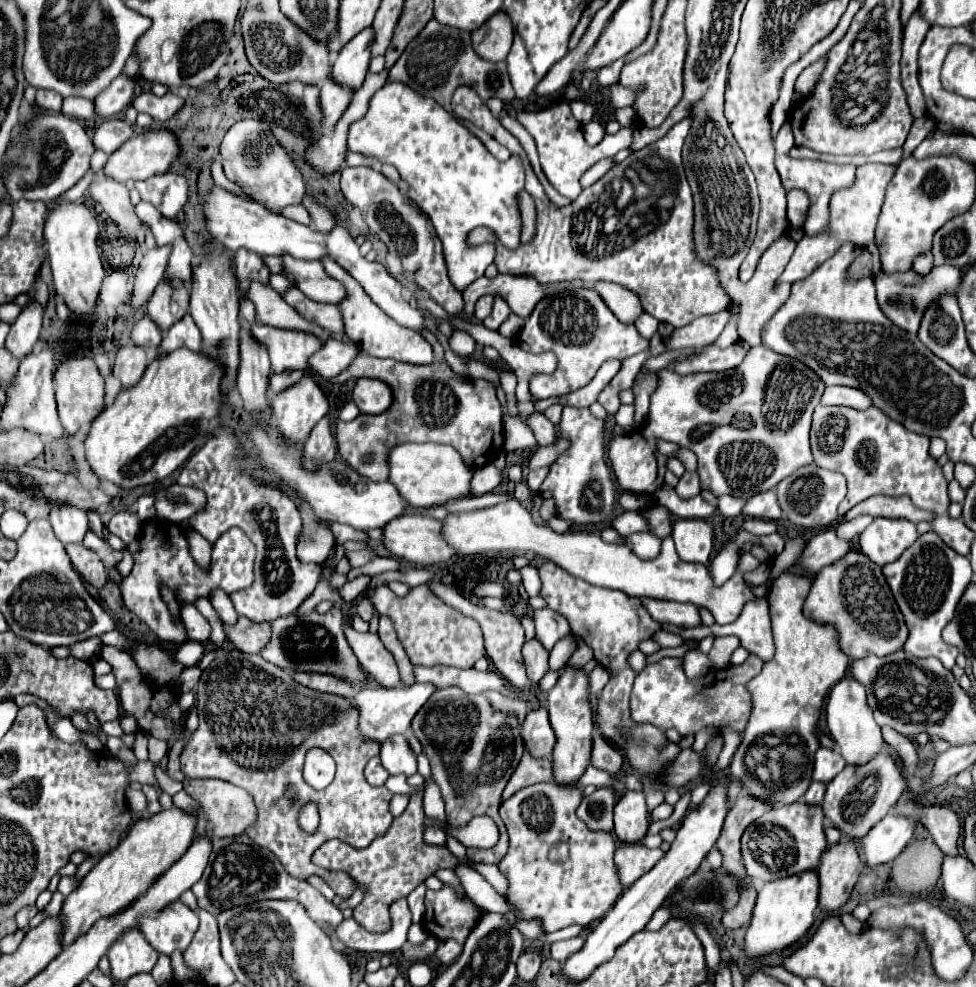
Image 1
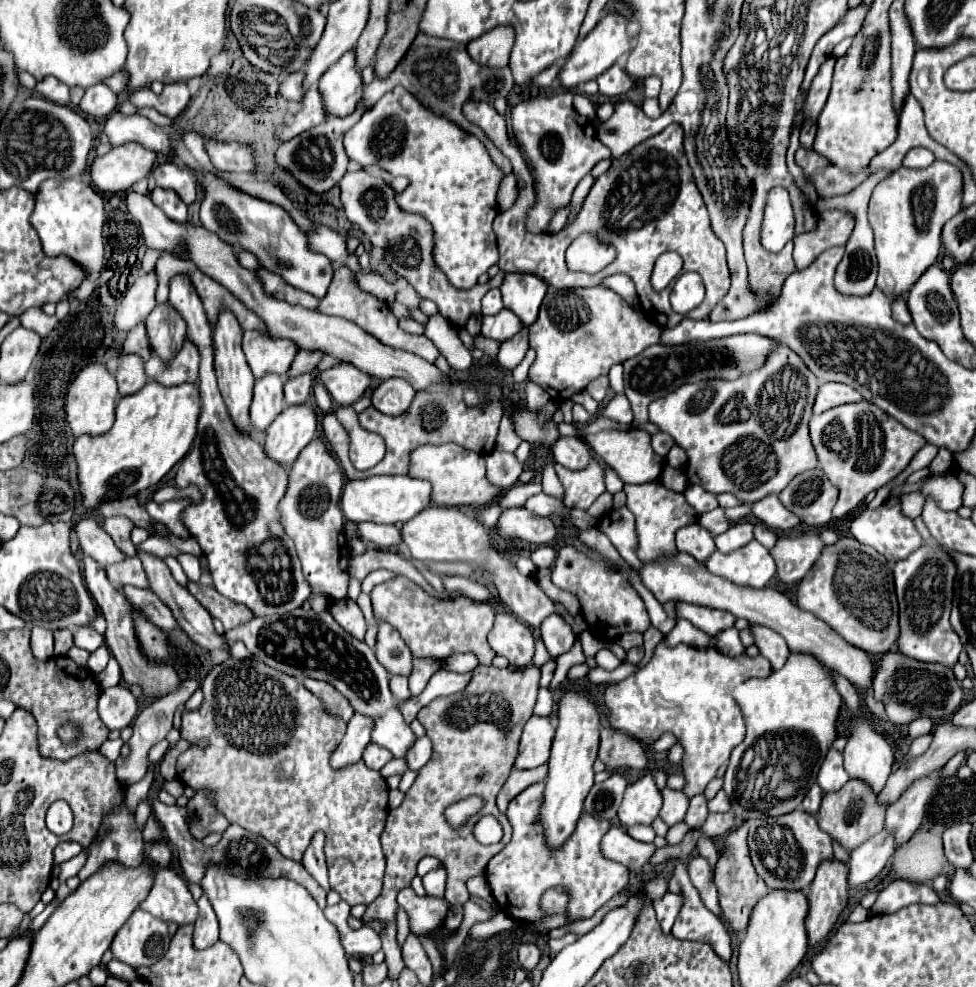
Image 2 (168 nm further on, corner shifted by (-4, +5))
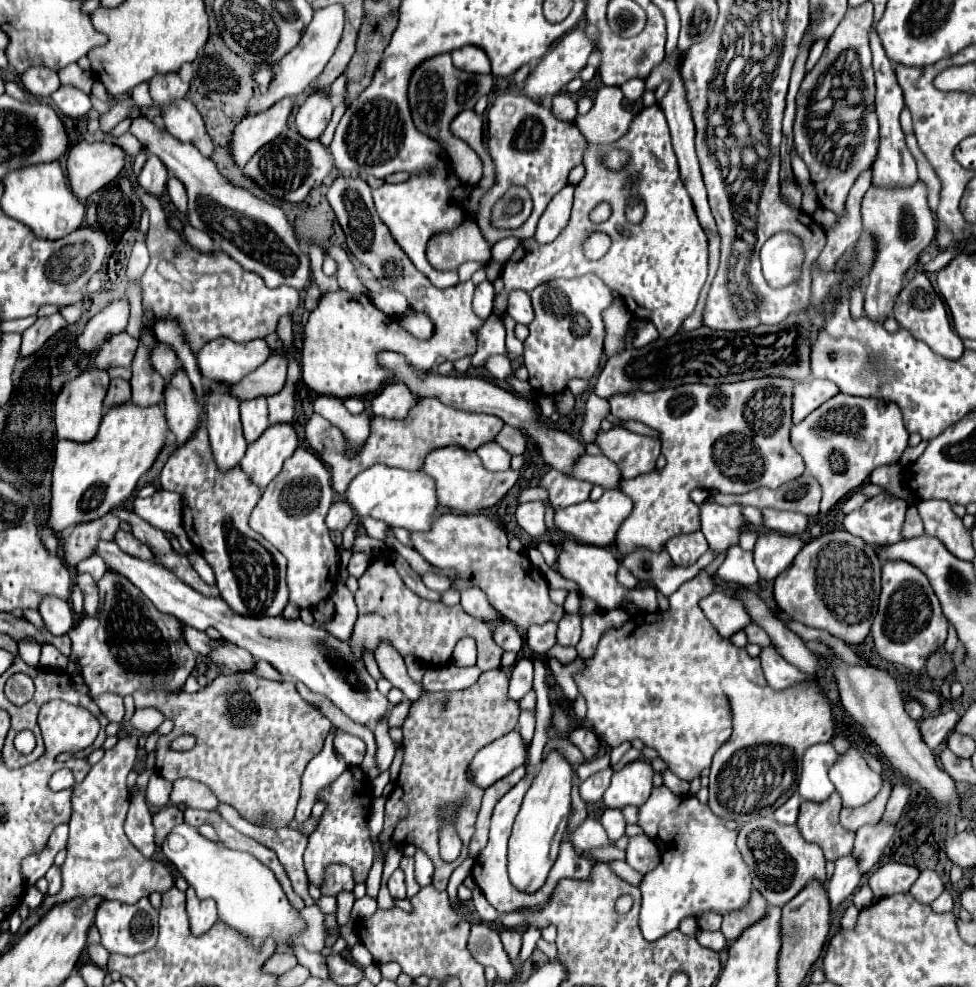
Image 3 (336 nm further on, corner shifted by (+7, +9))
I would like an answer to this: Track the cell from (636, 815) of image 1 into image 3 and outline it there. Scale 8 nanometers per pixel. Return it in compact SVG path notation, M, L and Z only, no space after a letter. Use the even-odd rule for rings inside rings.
M635 760L611 776L611 784L603 794L607 808L621 808L625 804L645 804L653 788L653 768L649 762Z

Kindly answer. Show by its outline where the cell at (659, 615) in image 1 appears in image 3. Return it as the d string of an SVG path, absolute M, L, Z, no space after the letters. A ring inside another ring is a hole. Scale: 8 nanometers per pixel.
M721 590L703 598L701 610L723 638L731 638L735 632L743 630L751 622L743 604L739 604L733 596L727 596Z

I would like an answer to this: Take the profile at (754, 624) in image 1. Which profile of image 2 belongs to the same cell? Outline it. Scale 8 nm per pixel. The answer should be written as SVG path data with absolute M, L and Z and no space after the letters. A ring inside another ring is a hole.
M750 624L750 632L754 636L754 642L756 642L760 654L770 660L772 668L774 670L782 668L782 664L786 662L786 658L790 654L786 640L782 640L782 636L778 632L774 632L766 626L760 626L760 624Z

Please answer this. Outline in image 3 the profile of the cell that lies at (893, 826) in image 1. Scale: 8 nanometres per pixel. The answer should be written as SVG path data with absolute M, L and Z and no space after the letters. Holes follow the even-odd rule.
M843 856L843 860L837 860L835 874L827 882L827 898L831 908L835 910L837 906L841 906L857 890L859 882L861 876L859 870L855 868L855 860L851 860L851 856Z

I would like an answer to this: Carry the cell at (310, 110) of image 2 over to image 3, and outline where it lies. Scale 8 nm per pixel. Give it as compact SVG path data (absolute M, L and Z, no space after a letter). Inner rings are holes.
M295 98L279 100L275 108L261 112L259 116L243 118L233 128L227 150L237 168L243 168L263 144L275 140L287 128L287 116L291 114L293 100Z

